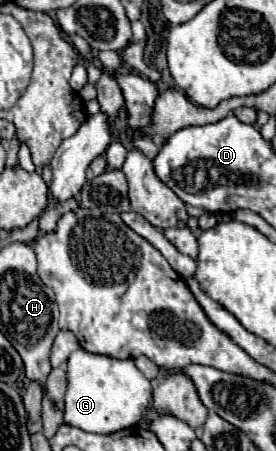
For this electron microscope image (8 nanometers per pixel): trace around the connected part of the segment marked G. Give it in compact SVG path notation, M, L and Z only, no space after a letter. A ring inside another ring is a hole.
M75 350L67 366L65 424L85 432L111 434L135 426L147 412L151 402L151 382L137 370L133 360L117 360L109 356Z

